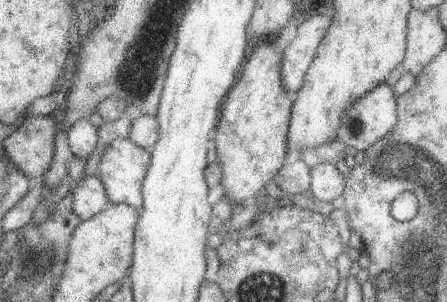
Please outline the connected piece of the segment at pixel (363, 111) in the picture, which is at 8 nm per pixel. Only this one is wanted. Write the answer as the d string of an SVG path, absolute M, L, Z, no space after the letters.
M379 82L375 84L371 90L367 90L363 96L355 98L355 102L351 102L343 114L339 116L339 126L337 126L337 134L335 140L341 142L343 146L351 146L355 150L367 150L375 140L383 138L391 126L395 126L397 114L395 114L395 98L393 98L393 88L387 82Z

